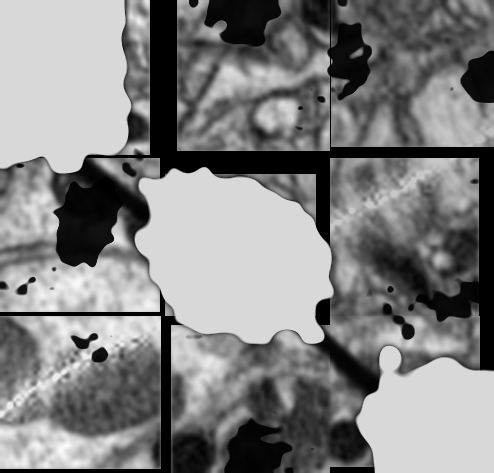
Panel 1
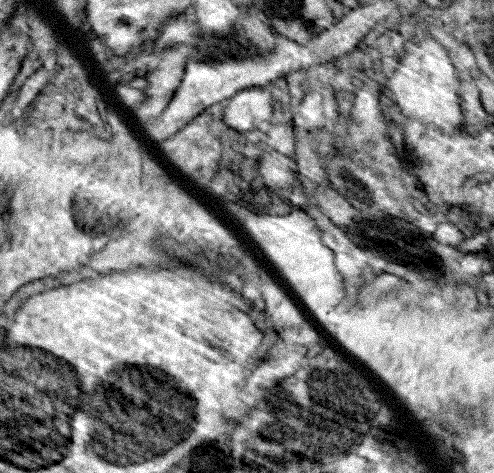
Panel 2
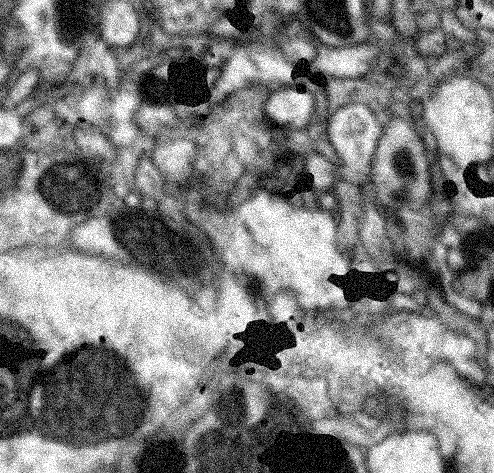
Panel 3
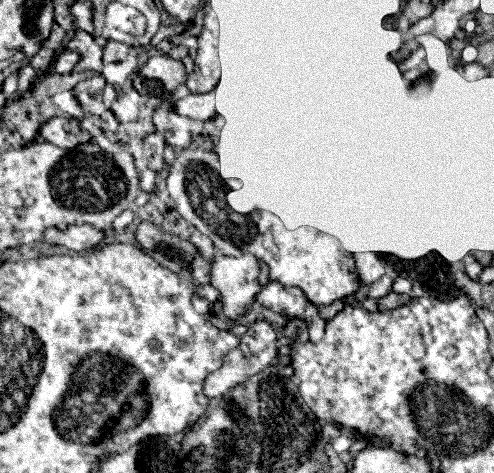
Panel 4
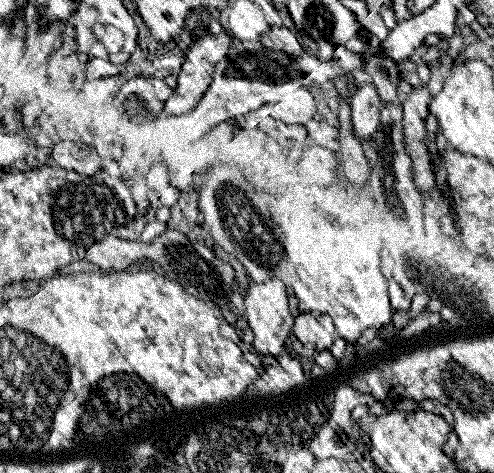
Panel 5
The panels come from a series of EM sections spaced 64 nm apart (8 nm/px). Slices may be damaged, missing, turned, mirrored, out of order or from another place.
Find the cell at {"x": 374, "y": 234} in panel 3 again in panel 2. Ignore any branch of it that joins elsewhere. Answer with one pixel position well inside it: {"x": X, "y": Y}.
{"x": 337, "y": 210}

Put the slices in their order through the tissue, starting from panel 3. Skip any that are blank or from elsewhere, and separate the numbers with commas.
3, 1, 2, 5, 4

